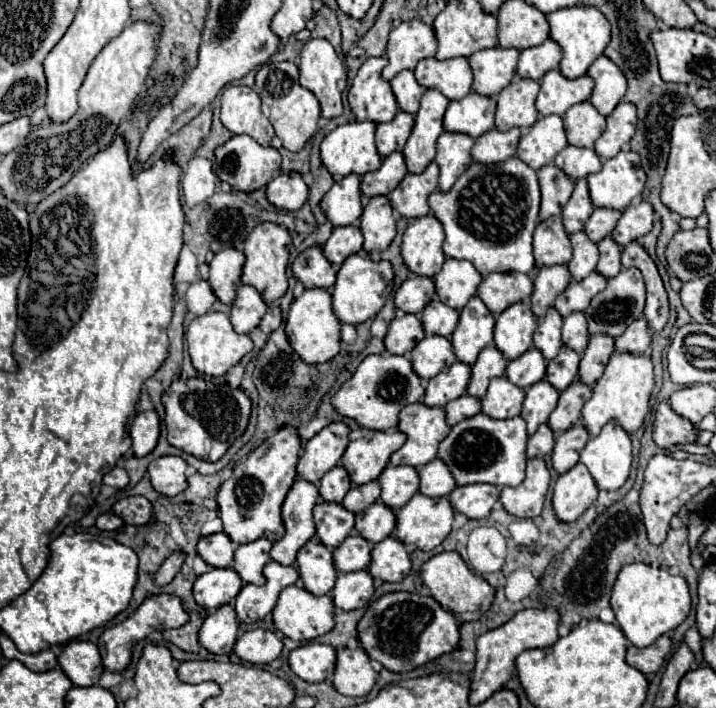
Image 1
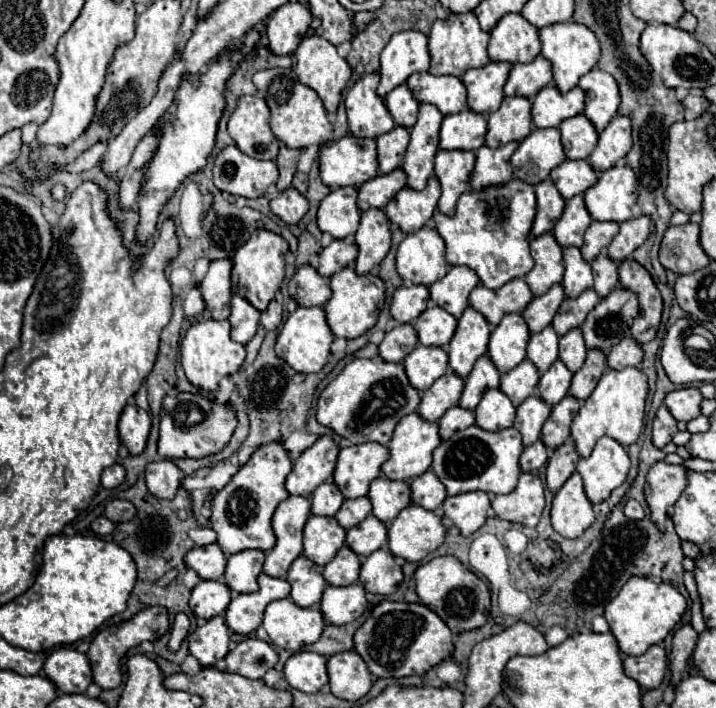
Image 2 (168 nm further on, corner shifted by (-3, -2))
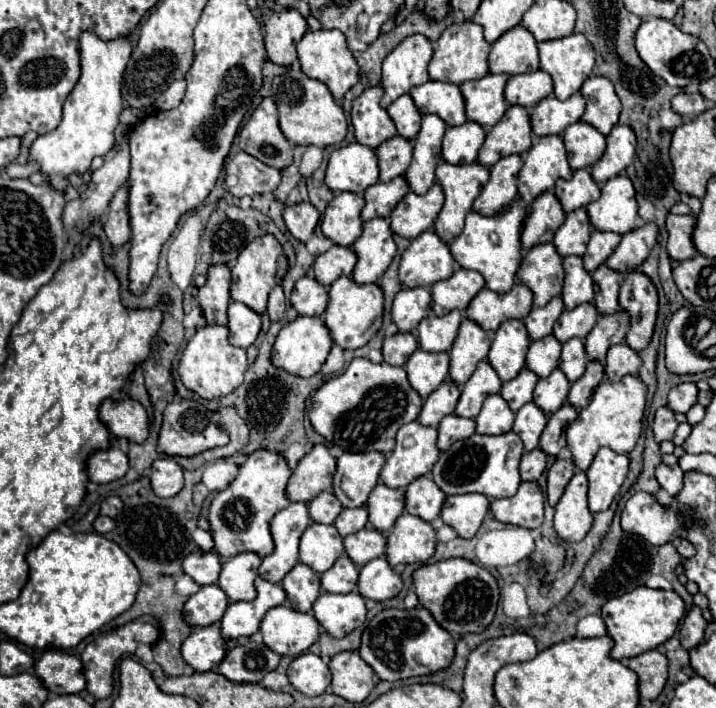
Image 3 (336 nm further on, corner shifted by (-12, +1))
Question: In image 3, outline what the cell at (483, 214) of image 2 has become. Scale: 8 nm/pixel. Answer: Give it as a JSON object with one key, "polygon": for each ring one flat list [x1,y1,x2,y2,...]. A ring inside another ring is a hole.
{"polygon":[[514,202,508,210,496,214,496,216,482,216,478,212,470,212,466,216,464,230,458,238,450,242,450,252,454,260,468,270,476,270,484,276,486,286,492,292,506,294,512,284,516,282,516,270,522,262,522,244,520,244,520,232,522,232,522,222,528,214,528,208,520,206]]}

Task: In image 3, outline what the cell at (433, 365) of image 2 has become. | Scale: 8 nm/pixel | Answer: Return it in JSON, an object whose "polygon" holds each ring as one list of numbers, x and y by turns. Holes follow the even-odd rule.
{"polygon":[[416,350,406,362,406,374,410,386,426,400,446,378,450,358,446,352,424,352]]}

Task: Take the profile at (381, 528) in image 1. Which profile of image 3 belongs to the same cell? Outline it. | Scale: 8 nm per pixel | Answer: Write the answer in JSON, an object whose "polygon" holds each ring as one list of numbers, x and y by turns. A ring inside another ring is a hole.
{"polygon":[[366,526,360,532,344,538,344,550,346,550,348,558,358,568,362,568,366,562,380,558,384,554,384,542,386,542,384,534,380,534,372,526]]}

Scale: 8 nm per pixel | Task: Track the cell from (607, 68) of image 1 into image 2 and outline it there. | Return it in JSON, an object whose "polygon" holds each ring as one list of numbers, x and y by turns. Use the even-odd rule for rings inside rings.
{"polygon":[[593,67,587,75,579,79,579,87,587,95,583,113,589,117,597,131,603,131,609,125,609,121,617,115,617,107,621,101,615,79,611,77,611,73]]}

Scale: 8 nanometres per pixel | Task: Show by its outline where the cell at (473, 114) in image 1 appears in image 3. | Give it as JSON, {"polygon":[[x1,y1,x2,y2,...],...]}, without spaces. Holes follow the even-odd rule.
{"polygon":[[464,122,462,126,448,128,442,142,442,160,452,164,474,162,484,142,484,128,476,122]]}

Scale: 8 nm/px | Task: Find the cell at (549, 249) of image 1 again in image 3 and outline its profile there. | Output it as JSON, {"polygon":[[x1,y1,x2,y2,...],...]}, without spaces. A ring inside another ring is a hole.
{"polygon":[[538,244,528,250,516,278,532,290,534,306,546,306,554,296,560,296,564,270,554,244]]}

